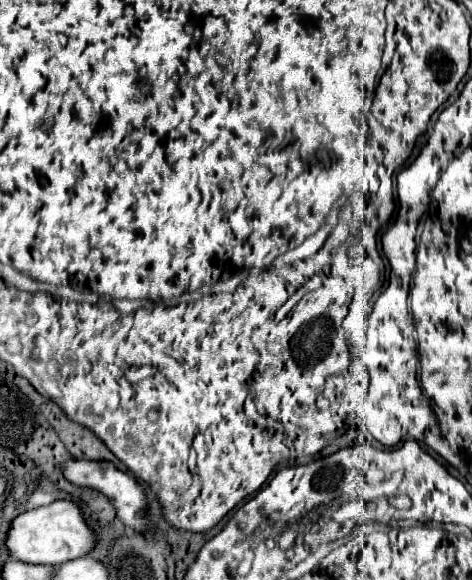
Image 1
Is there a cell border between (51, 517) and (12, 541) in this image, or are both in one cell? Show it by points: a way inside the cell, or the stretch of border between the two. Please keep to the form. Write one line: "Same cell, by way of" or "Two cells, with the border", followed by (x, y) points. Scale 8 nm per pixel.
Same cell, by way of (31, 526)

